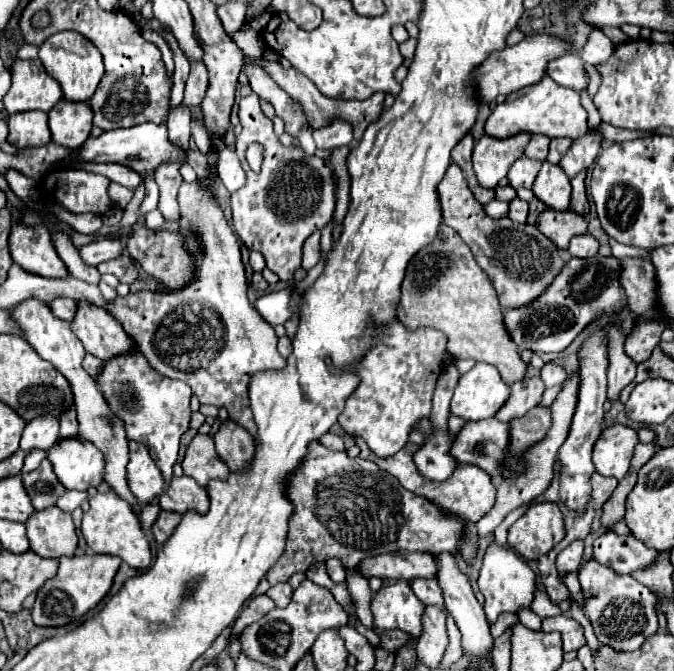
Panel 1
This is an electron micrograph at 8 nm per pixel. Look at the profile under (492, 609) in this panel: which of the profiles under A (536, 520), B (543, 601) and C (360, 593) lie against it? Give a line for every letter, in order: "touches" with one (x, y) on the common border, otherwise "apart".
A: touches (516, 552)
B: touches (533, 597)
C: apart

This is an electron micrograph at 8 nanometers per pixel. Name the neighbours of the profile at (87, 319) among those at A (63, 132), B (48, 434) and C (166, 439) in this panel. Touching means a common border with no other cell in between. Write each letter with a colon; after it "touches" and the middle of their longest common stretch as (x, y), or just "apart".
A: apart
B: apart
C: touches (121, 356)

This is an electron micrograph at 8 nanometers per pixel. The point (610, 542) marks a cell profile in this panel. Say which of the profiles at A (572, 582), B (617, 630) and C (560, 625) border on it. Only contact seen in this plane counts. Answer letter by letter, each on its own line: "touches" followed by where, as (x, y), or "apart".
A: apart
B: touches (610, 567)
C: apart

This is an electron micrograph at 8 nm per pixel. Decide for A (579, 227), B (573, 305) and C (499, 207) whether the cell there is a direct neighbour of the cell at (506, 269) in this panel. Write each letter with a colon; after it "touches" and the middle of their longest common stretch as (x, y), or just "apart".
A: touches (548, 239)
B: touches (541, 290)
C: touches (490, 215)

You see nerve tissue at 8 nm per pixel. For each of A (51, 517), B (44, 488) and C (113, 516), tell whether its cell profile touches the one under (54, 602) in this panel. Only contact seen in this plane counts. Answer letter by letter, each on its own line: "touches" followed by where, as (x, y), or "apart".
A: touches (67, 555)
B: apart
C: touches (106, 554)

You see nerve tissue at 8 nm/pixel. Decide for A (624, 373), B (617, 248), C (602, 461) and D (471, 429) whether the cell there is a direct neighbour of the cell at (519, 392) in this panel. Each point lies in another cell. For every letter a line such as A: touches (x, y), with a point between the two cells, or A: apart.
A: apart
B: apart
C: apart
D: touches (501, 421)

